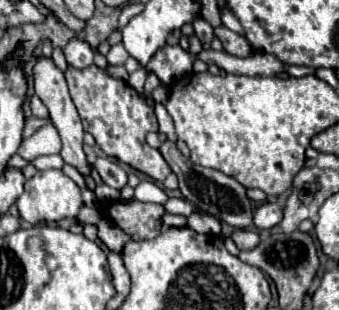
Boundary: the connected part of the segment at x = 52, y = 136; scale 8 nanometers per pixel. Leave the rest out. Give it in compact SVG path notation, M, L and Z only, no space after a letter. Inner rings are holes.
M51 123L43 125L41 129L37 129L29 139L25 139L19 147L19 155L25 161L33 161L39 155L51 155L51 153L59 153L61 149L61 139L59 133L55 131L55 127Z

